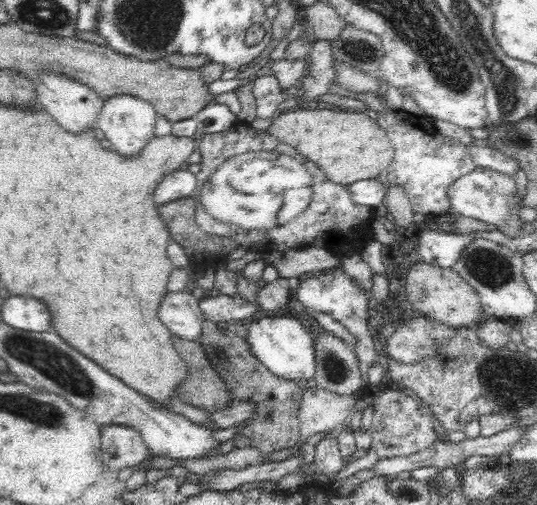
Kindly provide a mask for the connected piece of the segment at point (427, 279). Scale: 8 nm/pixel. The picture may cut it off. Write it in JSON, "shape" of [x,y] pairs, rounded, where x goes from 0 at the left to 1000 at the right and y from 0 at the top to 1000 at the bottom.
{"shape":[[[782,519],[764,531],[754,549],[756,594],[788,618],[790,626],[834,648],[885,648],[898,628],[898,608],[888,580],[849,537]]]}

